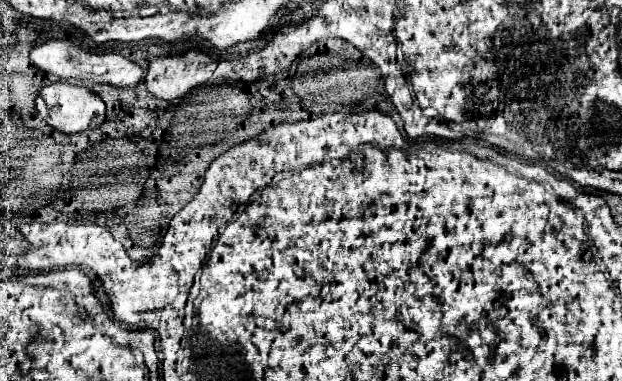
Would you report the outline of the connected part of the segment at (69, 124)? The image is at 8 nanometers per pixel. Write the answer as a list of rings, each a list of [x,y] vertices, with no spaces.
[[[60,81],[60,83],[52,83],[52,85],[44,87],[36,95],[36,111],[50,127],[54,127],[62,133],[80,133],[80,131],[96,129],[104,123],[106,105],[92,89],[78,87],[78,85],[68,85],[68,83]]]

